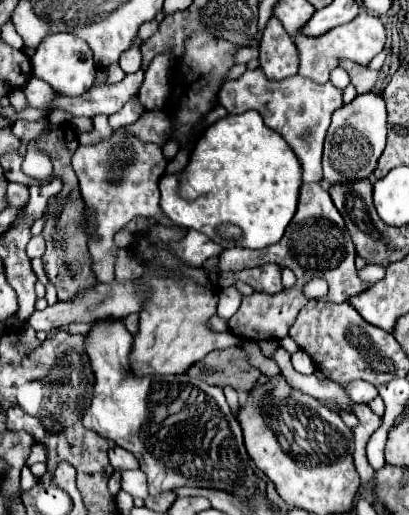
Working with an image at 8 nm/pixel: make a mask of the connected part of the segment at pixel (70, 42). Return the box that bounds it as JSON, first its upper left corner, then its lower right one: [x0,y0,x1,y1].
[32,33,96,95]

